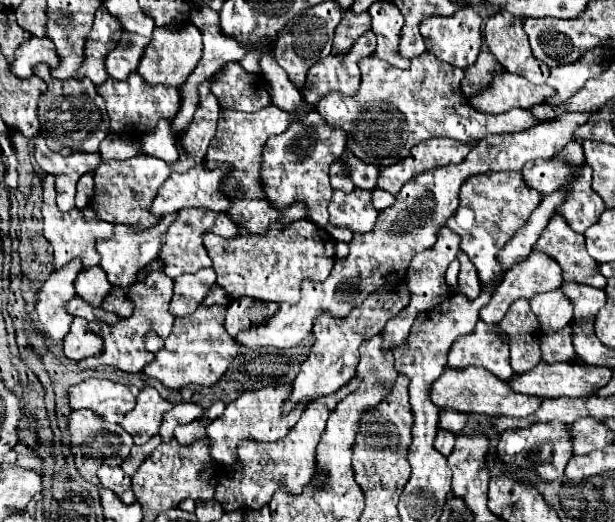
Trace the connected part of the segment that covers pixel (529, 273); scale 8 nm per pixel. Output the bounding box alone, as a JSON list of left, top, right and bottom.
[479,251,563,325]

